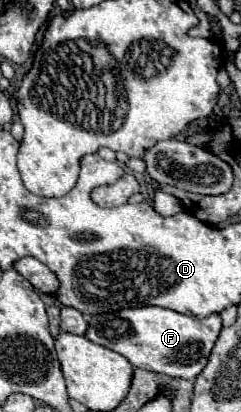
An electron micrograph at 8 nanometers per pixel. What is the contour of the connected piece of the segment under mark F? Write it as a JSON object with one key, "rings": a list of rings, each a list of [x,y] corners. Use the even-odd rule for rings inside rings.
{"rings":[[[137,307],[91,317],[87,339],[123,355],[139,369],[163,373],[169,377],[195,379],[207,365],[219,333],[221,317],[217,313],[209,315],[207,319],[197,319],[163,307]]]}

